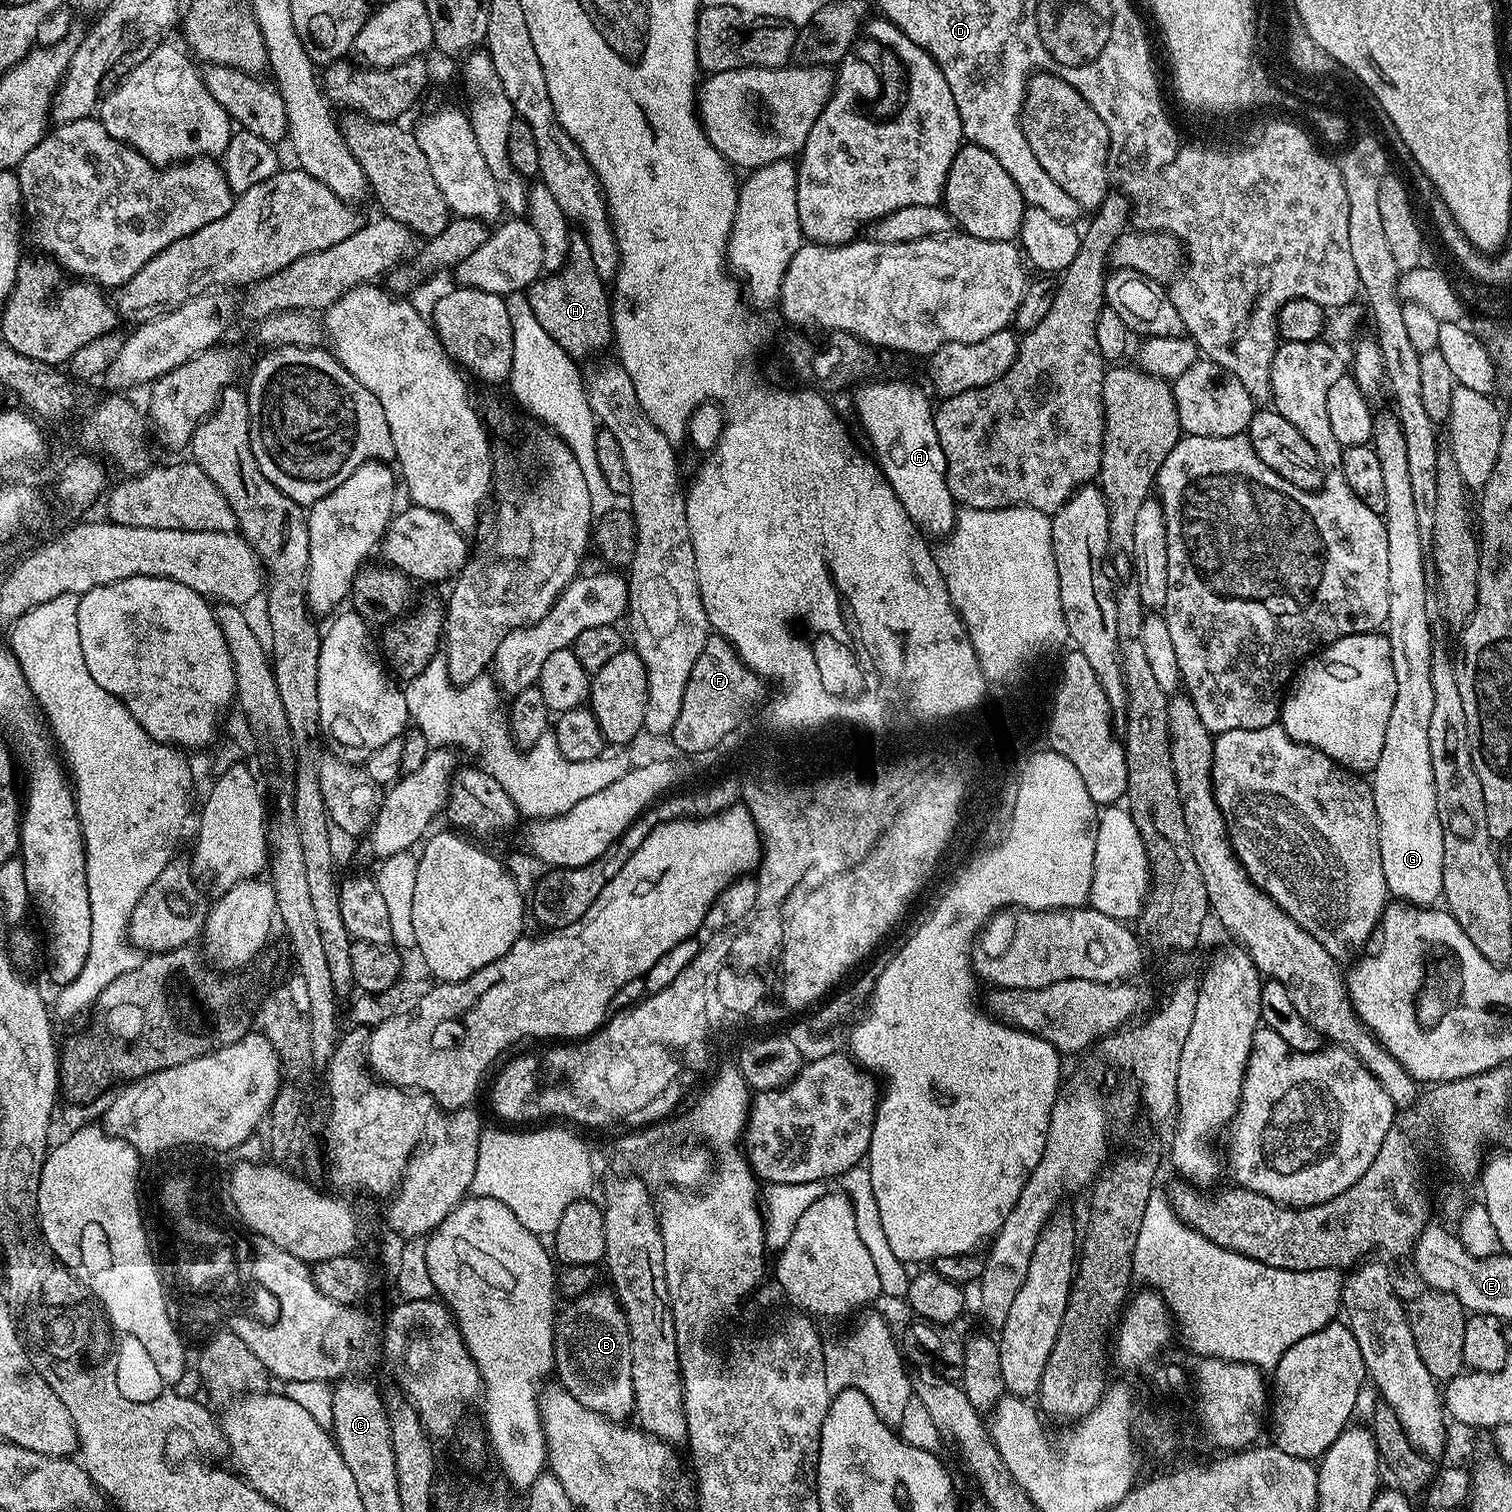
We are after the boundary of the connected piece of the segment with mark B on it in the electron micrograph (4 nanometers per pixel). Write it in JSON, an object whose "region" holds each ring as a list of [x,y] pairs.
{"region":[[[588,1292],[559,1309],[552,1342],[556,1351],[554,1372],[560,1375],[559,1387],[565,1388],[580,1407],[607,1416],[613,1422],[624,1422],[633,1415],[636,1402],[630,1354],[632,1339],[619,1299],[608,1292]]]}

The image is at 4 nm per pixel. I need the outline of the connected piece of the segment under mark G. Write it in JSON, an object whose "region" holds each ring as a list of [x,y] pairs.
{"region":[[[1395,415],[1375,417],[1370,444],[1376,449],[1378,462],[1382,462],[1382,478],[1386,485],[1386,510],[1382,514],[1386,526],[1386,546],[1390,546],[1388,587],[1390,610],[1386,635],[1390,642],[1390,658],[1394,662],[1396,683],[1394,710],[1390,710],[1390,722],[1386,725],[1386,742],[1382,746],[1382,758],[1378,758],[1376,771],[1370,776],[1380,827],[1382,874],[1389,893],[1397,901],[1413,906],[1432,906],[1441,899],[1444,887],[1442,886],[1442,822],[1438,822],[1438,802],[1434,798],[1434,766],[1430,762],[1430,713],[1434,710],[1434,688],[1430,686],[1430,666],[1434,637],[1432,637],[1432,620],[1428,617],[1430,574],[1426,569],[1426,541],[1418,530],[1418,510],[1414,510],[1414,494],[1410,494],[1410,470],[1406,470],[1406,438],[1400,431],[1400,421]]]}

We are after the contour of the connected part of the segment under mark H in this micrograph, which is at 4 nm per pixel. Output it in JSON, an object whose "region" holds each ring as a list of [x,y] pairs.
{"region":[[[576,230],[570,235],[570,250],[568,251],[568,263],[559,272],[541,275],[533,281],[526,295],[530,302],[530,310],[534,310],[534,318],[538,318],[542,330],[562,346],[568,355],[573,358],[588,356],[591,352],[600,352],[604,347],[613,343],[612,335],[612,306],[610,303],[610,292],[606,289],[605,281],[594,270],[594,257],[590,254],[590,246],[586,246],[586,238],[583,232]]]}

